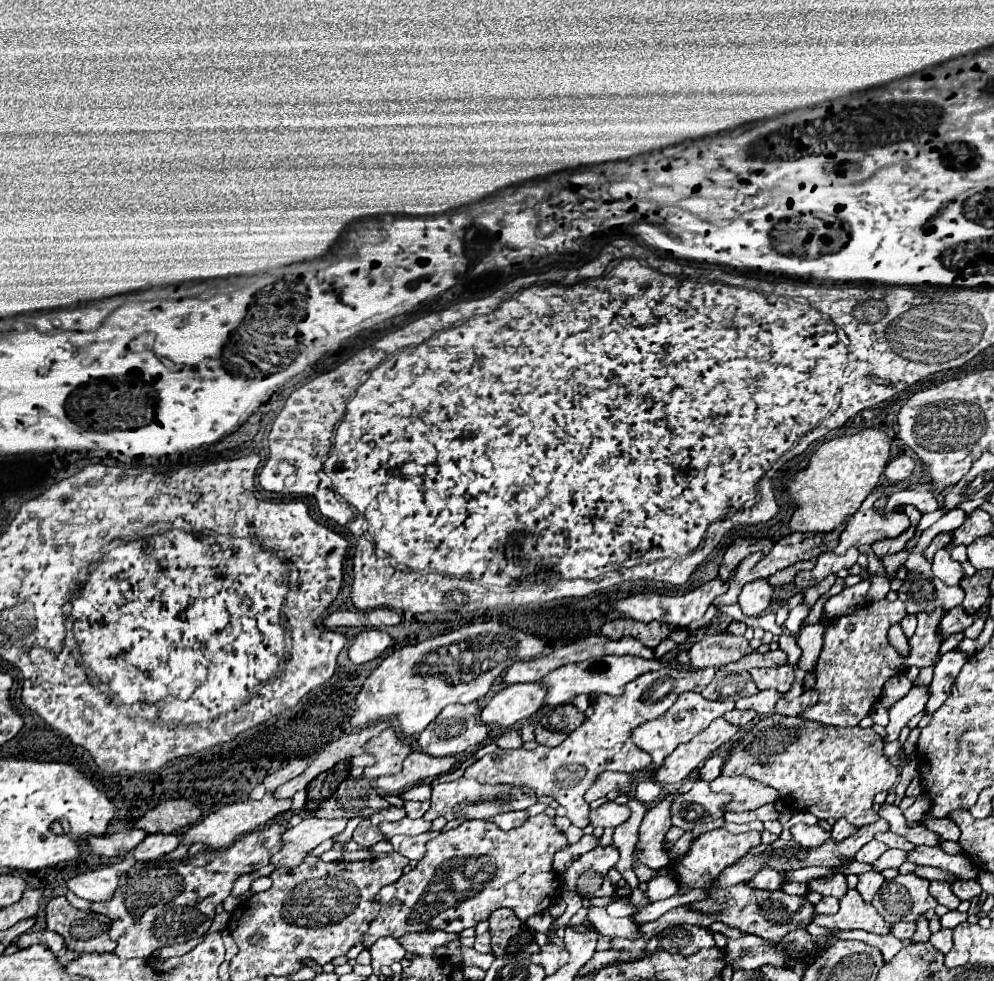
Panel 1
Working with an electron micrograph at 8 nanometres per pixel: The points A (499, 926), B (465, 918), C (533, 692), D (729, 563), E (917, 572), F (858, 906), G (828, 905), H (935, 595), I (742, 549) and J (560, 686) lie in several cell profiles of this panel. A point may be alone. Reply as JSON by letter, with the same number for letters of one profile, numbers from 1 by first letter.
{"A":1,"B":2,"C":3,"D":4,"E":5,"F":6,"G":7,"H":5,"I":4,"J":8}

